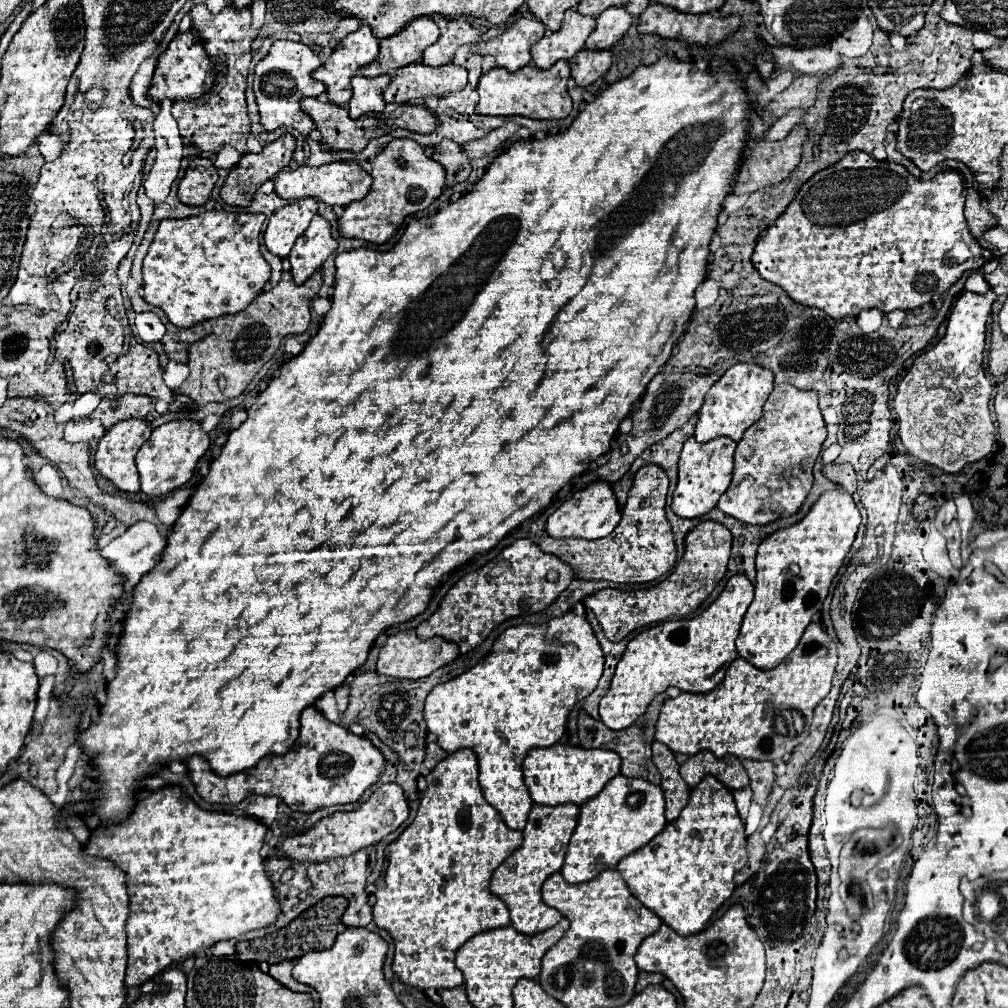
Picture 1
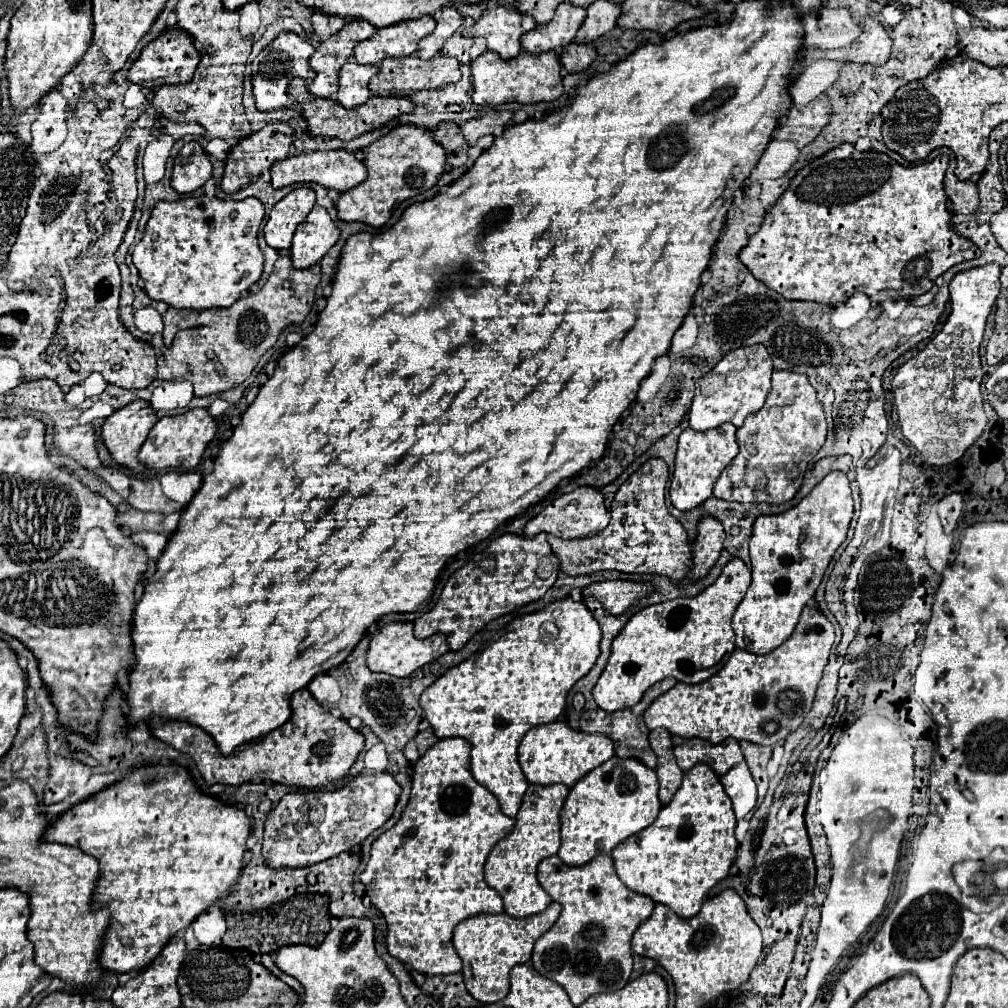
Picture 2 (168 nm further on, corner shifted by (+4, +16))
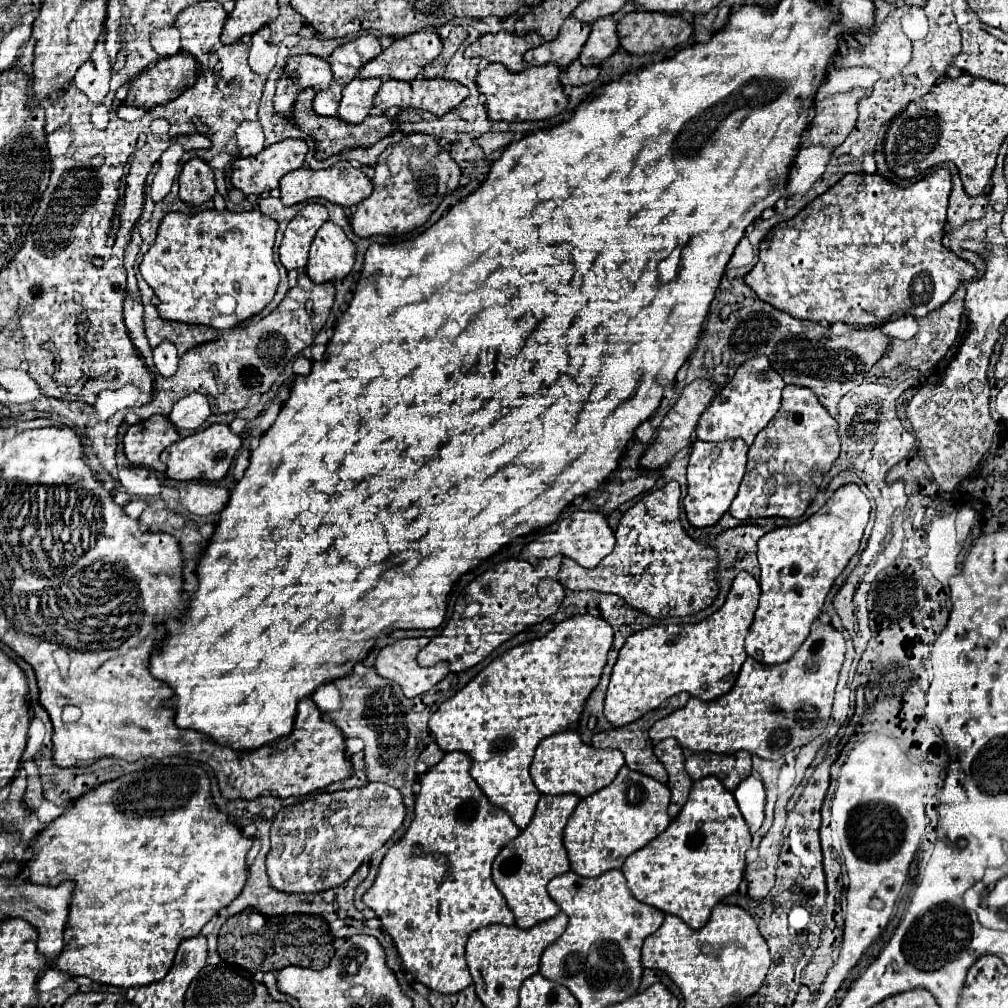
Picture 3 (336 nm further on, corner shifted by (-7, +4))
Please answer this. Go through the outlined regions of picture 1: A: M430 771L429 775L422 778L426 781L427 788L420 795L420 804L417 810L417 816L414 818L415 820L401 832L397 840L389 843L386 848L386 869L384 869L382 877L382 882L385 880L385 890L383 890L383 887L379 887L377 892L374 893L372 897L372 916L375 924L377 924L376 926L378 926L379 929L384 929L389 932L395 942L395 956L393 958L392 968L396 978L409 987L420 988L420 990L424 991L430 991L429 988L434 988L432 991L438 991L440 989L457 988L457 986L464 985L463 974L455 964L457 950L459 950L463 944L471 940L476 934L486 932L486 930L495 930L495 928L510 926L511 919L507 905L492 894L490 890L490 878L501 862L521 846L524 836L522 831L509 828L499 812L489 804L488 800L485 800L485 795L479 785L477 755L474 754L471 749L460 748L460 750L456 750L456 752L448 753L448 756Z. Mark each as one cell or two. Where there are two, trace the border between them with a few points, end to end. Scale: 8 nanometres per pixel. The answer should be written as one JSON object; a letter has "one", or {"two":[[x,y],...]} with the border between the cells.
{"A":"one"}

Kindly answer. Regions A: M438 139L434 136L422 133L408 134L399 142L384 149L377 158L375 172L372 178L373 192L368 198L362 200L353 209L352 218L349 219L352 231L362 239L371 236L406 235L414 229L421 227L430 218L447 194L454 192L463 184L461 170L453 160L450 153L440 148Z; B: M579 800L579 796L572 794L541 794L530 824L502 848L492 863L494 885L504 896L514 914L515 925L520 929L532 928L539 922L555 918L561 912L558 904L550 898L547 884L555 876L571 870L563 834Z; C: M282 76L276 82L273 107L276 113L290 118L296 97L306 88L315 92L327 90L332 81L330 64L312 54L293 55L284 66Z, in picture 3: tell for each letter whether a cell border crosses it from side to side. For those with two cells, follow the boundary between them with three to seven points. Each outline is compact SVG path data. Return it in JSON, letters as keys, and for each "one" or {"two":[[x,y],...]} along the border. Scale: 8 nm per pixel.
{"A":"one","B":"one","C":"one"}

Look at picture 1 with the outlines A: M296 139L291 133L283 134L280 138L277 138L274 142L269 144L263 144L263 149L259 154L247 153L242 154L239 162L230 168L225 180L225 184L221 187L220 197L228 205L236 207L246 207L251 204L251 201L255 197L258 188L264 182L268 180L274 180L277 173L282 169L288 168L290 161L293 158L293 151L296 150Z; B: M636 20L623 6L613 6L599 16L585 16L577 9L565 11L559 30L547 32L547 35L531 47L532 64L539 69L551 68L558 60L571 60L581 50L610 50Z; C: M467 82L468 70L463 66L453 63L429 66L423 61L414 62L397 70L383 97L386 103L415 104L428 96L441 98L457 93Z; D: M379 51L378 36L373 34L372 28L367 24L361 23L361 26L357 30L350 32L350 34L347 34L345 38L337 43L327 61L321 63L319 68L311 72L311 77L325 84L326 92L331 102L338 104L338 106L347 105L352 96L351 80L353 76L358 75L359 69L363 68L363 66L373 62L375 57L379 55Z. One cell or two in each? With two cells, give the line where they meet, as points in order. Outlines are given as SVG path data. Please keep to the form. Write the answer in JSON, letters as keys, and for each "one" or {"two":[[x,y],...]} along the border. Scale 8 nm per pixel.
{"A":"one","B":{"two":[[596,17],[595,27],[585,40],[585,48]]},"C":"one","D":"one"}

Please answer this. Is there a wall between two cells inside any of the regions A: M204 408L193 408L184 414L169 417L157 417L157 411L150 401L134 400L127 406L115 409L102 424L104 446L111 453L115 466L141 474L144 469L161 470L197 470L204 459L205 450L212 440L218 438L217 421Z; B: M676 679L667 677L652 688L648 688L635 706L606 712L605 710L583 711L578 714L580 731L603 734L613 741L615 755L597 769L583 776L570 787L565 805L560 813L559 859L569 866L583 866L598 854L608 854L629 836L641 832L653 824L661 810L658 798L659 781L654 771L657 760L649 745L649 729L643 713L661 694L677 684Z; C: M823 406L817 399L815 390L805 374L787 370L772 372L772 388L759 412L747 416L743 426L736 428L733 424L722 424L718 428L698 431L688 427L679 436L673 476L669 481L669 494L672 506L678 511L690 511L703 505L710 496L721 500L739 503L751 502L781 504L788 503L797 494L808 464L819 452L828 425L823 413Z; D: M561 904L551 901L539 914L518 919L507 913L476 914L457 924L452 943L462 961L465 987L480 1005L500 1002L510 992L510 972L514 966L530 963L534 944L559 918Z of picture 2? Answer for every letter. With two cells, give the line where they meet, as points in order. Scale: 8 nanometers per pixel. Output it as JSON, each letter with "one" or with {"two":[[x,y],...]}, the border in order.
{"A":{"two":[[160,418],[148,432],[138,451],[137,457],[146,467]]},"B":{"two":[[615,755],[623,758],[633,757],[653,769]]},"C":{"two":[[736,428],[735,439],[738,451],[714,483],[712,489],[714,494]]},"D":"one"}

